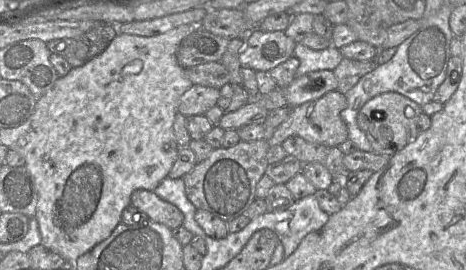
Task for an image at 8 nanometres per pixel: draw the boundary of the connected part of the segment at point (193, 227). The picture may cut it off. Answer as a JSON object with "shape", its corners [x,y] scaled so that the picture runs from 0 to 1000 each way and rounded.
{"shape":[[[352,659],[333,696],[330,711],[350,741],[380,763],[395,796],[393,837],[414,870],[442,881],[440,856],[418,815],[423,781],[414,752],[403,737],[397,711],[393,659]]]}

